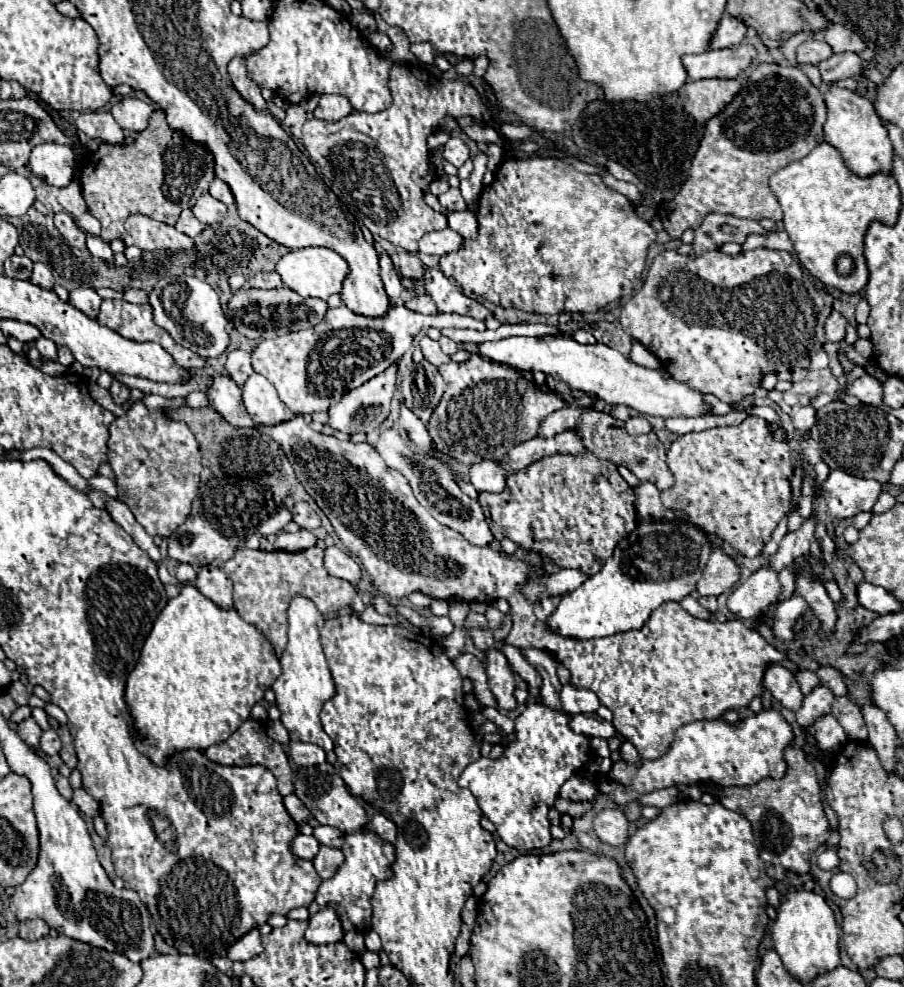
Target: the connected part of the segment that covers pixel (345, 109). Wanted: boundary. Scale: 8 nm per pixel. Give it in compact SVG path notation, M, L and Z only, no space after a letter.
M323 94L319 108L313 112L313 116L321 120L339 120L351 112L353 112L353 106L349 98L341 94Z

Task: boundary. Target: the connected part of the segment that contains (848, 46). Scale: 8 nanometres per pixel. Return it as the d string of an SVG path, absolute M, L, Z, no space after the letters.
M829 24L825 30L815 32L813 38L827 42L835 54L839 54L839 52L861 52L865 48L863 40L841 24Z

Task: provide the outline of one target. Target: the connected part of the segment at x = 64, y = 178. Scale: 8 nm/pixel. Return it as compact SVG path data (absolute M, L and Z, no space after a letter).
M53 142L39 144L31 152L29 168L43 182L63 188L73 180L75 156L71 146L61 146Z

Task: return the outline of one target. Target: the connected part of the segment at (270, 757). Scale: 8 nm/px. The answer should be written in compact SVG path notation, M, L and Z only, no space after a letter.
M247 718L225 742L213 744L205 750L205 756L217 764L225 764L225 766L251 766L251 764L261 764L265 768L269 768L273 772L273 776L277 778L277 788L281 796L287 796L293 792L293 772L289 766L289 758L283 750L283 746L275 740L271 740L263 728L261 722Z

